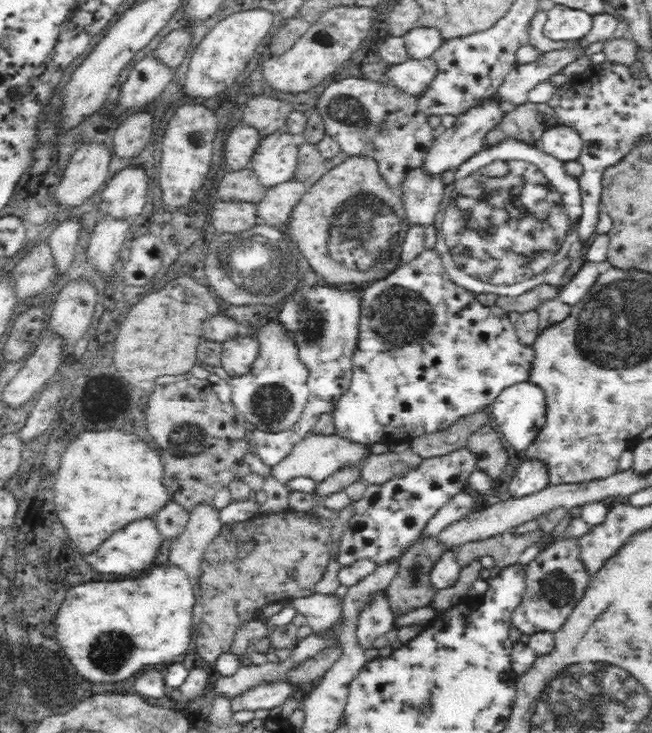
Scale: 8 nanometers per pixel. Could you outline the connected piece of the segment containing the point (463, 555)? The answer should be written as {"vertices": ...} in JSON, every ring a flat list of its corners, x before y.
{"vertices":[[534,530,524,534,495,534,484,540,464,544,452,552,460,567,469,565,476,558,492,556,495,559,495,570,518,563,520,554,532,544,539,542,545,532]]}

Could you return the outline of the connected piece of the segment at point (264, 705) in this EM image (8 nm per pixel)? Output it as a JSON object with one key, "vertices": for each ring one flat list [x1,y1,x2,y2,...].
{"vertices":[[288,682,261,684,229,698,229,705,233,713,242,710,270,710,294,692,297,692,296,688]]}

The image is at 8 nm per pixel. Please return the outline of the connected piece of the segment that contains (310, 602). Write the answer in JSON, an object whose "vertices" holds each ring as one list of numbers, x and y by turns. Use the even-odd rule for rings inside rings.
{"vertices":[[314,592,302,598,285,599,286,604,294,610,306,615,313,631,328,628,343,612,340,594,336,592]]}

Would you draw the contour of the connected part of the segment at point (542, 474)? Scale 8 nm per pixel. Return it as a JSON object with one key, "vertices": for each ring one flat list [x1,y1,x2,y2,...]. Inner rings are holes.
{"vertices":[[524,461,516,470,516,474,508,486,506,485,505,492,508,492,510,498,524,498,536,492,540,492,548,486,548,477,544,467,540,463,530,463]]}

